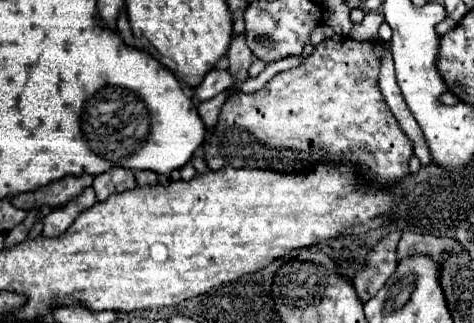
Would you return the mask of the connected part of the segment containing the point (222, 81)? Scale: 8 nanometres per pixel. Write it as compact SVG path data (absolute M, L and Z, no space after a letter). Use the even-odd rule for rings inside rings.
M211 70L201 80L201 84L191 88L191 90L193 90L193 96L199 102L205 102L205 100L211 100L213 96L229 90L231 84L233 84L233 76L229 76L229 72L225 72L225 70Z

